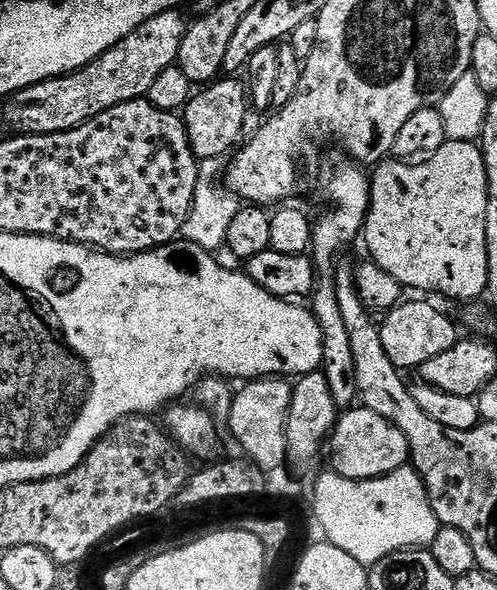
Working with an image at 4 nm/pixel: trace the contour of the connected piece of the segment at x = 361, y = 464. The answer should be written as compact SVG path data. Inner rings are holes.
M361 405L347 410L339 418L328 440L329 466L330 463L334 466L331 467L333 474L346 479L379 479L410 462L410 446L404 433L380 413L372 413Z

